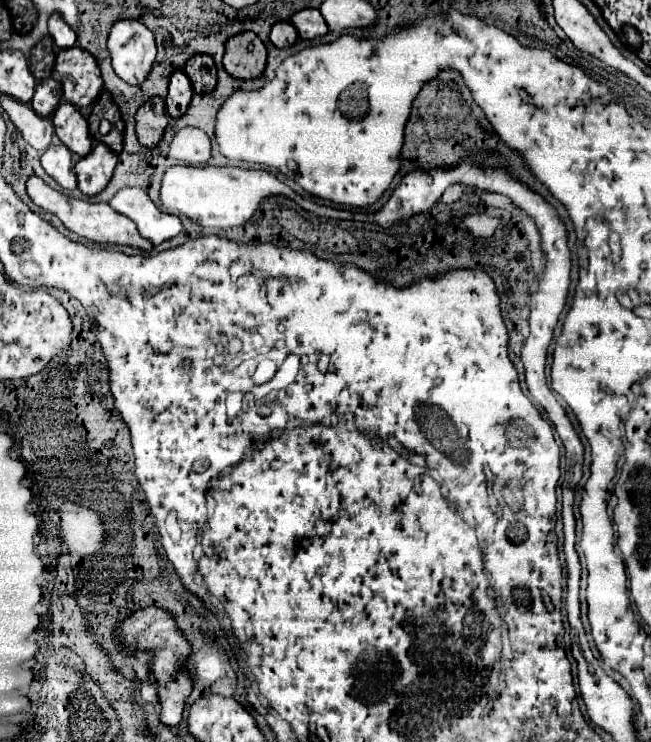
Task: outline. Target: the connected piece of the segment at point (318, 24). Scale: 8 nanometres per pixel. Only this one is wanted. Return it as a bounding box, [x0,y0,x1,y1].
[291,8,329,40]

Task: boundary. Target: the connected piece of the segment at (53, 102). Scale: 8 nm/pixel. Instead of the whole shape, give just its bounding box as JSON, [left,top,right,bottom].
[31,78,63,116]

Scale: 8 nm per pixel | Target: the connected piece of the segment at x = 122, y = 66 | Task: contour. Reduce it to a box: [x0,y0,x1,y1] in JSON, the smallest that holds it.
[107,20,155,84]

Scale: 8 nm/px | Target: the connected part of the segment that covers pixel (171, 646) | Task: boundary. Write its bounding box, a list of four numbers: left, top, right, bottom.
[117,606,193,726]

